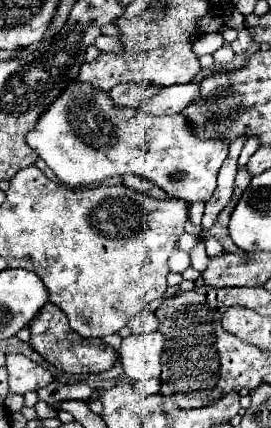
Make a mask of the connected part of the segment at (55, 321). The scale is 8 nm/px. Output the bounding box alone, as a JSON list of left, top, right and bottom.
[31,302,117,374]

